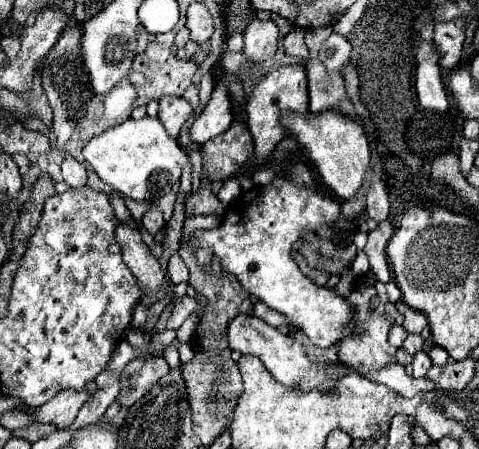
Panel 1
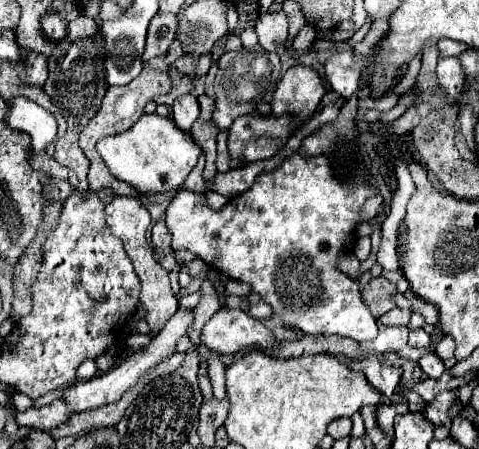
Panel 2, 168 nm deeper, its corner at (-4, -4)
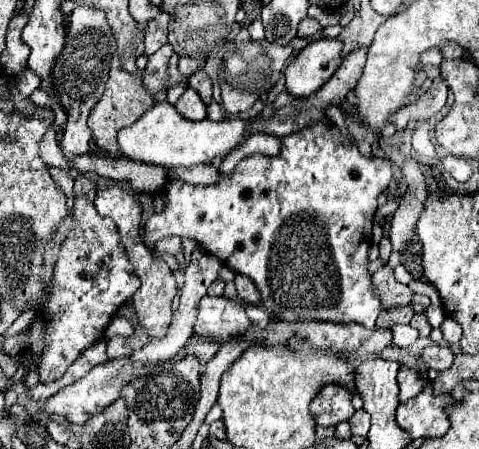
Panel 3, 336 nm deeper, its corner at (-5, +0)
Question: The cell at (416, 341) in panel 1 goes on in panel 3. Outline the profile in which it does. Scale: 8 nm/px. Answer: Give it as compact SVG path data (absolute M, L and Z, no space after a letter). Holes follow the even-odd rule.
M416 313L416 315L412 317L410 325L412 325L414 329L418 329L418 331L420 331L420 337L428 337L428 335L430 335L430 331L432 331L432 327L430 327L430 323L428 323L428 319L426 319L426 315L424 315L424 313Z

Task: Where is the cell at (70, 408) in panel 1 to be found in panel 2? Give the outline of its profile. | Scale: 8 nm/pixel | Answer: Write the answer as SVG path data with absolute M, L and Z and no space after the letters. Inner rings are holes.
M187 309L187 311L177 311L177 313L165 323L165 327L151 339L151 343L149 343L145 349L133 353L125 363L121 363L121 365L113 367L111 371L101 373L101 375L89 379L89 381L77 381L77 383L73 383L71 387L67 387L65 393L63 393L63 399L65 399L67 407L69 407L69 411L71 411L71 413L83 413L83 411L99 409L99 407L103 407L103 405L109 405L109 403L115 403L117 399L121 399L121 395L123 395L129 387L133 387L133 385L137 383L137 379L139 379L141 375L145 375L145 371L149 371L149 369L155 367L161 359L165 359L165 357L169 357L171 353L175 353L175 345L177 345L177 341L185 335L185 331L187 331L187 327L191 325L191 321L193 321L193 315L191 315L189 309Z

